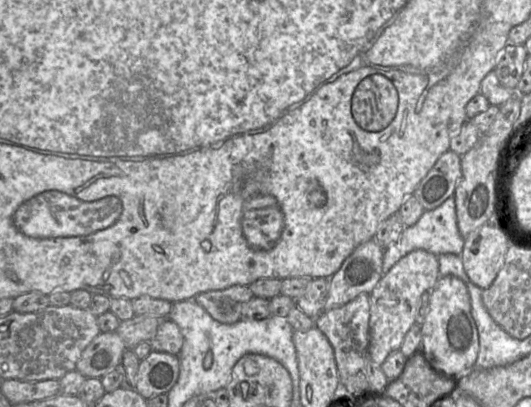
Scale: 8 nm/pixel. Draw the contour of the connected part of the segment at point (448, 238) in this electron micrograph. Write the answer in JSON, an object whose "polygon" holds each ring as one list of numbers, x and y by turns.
{"polygon":[[452,195,435,209,424,210,414,225,405,226,398,240,384,248,382,274,386,274,395,263,413,250,426,250,436,256,446,253,460,255,464,241,457,227,455,198]]}

